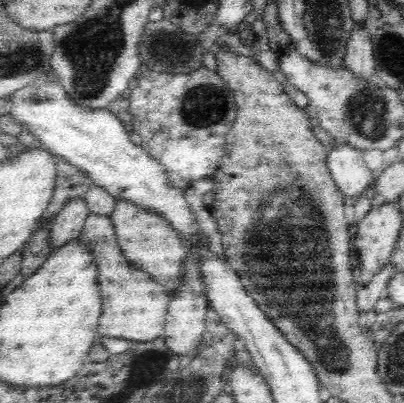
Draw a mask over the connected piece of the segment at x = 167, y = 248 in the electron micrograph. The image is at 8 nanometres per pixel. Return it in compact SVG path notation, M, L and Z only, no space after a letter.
M116 201L108 218L112 222L117 243L123 255L132 262L132 265L148 273L158 284L162 284L168 294L174 294L176 292L174 286L179 285L183 262L189 251L186 240L173 230L162 215L150 209L144 209L140 205Z

